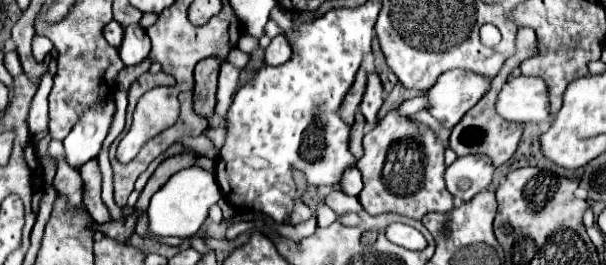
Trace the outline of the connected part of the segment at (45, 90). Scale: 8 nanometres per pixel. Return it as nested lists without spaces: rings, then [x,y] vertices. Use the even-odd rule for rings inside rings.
[[[46,70],[40,80],[40,88],[34,96],[30,116],[28,116],[28,126],[30,126],[30,134],[32,134],[34,142],[40,142],[48,134],[48,94],[50,94],[50,88],[52,88],[52,74]]]

